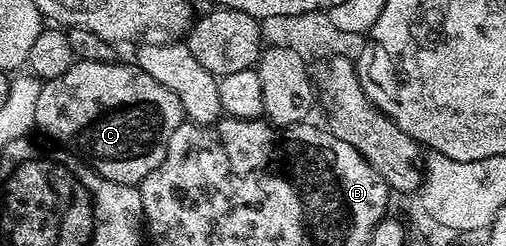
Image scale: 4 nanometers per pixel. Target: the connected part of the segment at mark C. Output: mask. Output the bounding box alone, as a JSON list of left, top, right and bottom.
[35,60,185,186]

